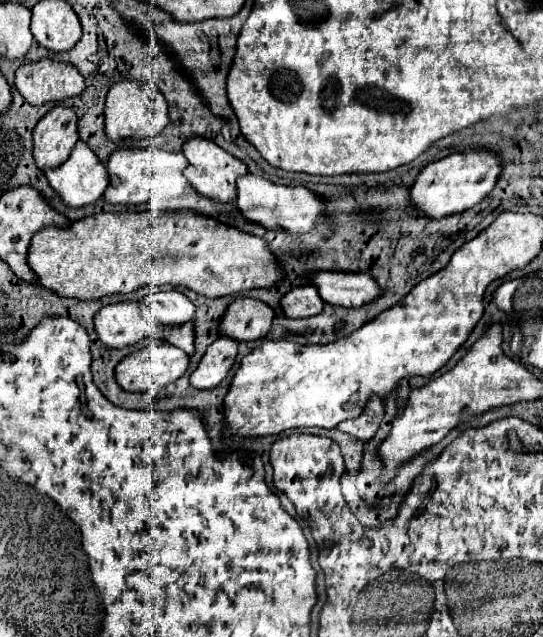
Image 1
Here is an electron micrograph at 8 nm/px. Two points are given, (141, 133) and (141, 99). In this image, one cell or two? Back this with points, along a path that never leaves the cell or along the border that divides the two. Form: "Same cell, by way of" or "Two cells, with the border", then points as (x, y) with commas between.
Same cell, by way of (139, 116)

